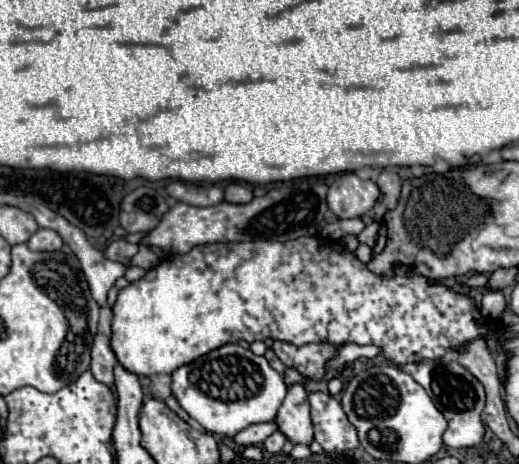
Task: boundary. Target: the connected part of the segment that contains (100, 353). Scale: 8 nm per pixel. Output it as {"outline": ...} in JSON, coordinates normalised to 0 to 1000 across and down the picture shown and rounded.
{"outline":[[[187,720],[183,737],[179,737],[179,754],[175,754],[175,802],[183,810],[187,823],[198,823],[206,832],[218,832],[218,789],[222,789],[225,772],[222,759],[214,754],[210,741],[210,724],[206,720]]]}

